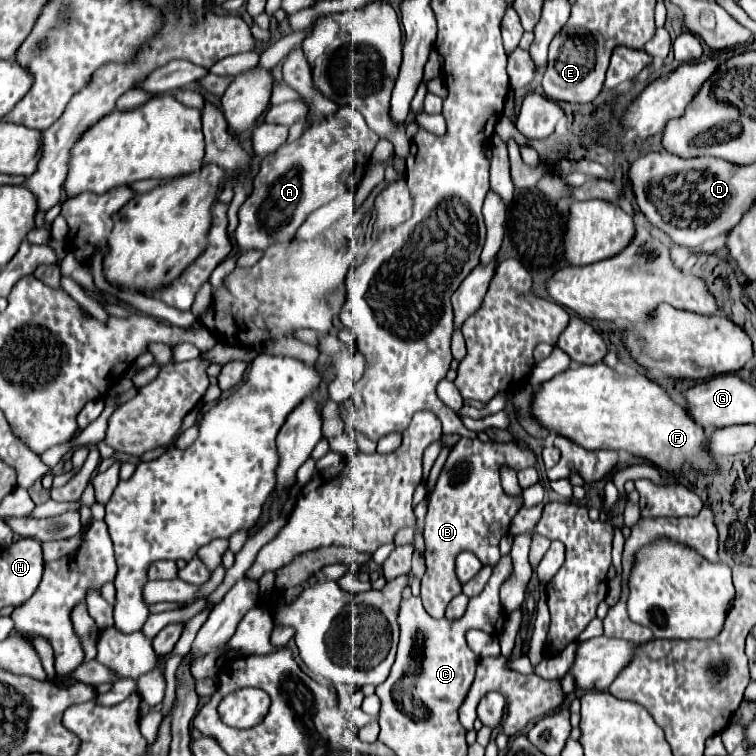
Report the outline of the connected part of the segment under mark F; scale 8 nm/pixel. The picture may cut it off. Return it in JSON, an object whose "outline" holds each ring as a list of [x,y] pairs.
{"outline":[[[604,363],[574,365],[544,381],[532,395],[532,417],[548,431],[562,435],[584,449],[614,449],[644,457],[668,471],[680,469],[686,459],[704,473],[716,469],[706,449],[706,433],[696,425],[684,407],[676,405],[668,393],[644,375],[628,377]]]}

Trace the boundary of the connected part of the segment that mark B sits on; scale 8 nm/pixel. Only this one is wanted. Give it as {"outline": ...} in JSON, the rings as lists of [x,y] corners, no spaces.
{"outline":[[[460,439],[434,485],[428,493],[428,513],[424,519],[426,541],[426,573],[420,583],[420,597],[424,609],[440,619],[452,597],[462,593],[462,587],[454,573],[454,559],[460,551],[472,551],[484,565],[496,565],[500,561],[500,539],[508,533],[512,517],[524,507],[522,497],[504,493],[500,485],[500,465],[508,463],[516,471],[536,463],[536,455],[514,442],[482,442],[480,439]]]}

